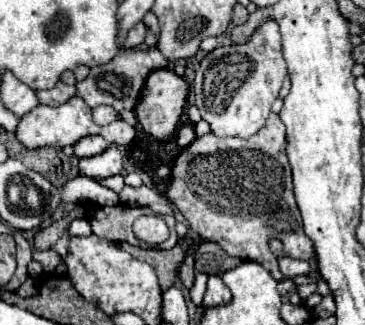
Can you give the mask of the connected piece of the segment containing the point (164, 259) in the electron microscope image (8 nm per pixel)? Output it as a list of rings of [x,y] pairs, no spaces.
[[[188,239],[178,243],[174,249],[170,251],[160,251],[160,249],[142,249],[142,247],[134,247],[130,243],[118,243],[120,247],[124,247],[124,251],[128,251],[132,257],[140,259],[140,261],[148,261],[148,265],[152,265],[158,273],[160,279],[160,287],[162,291],[166,291],[168,287],[172,287],[176,271],[184,259],[184,249],[188,245]]]

